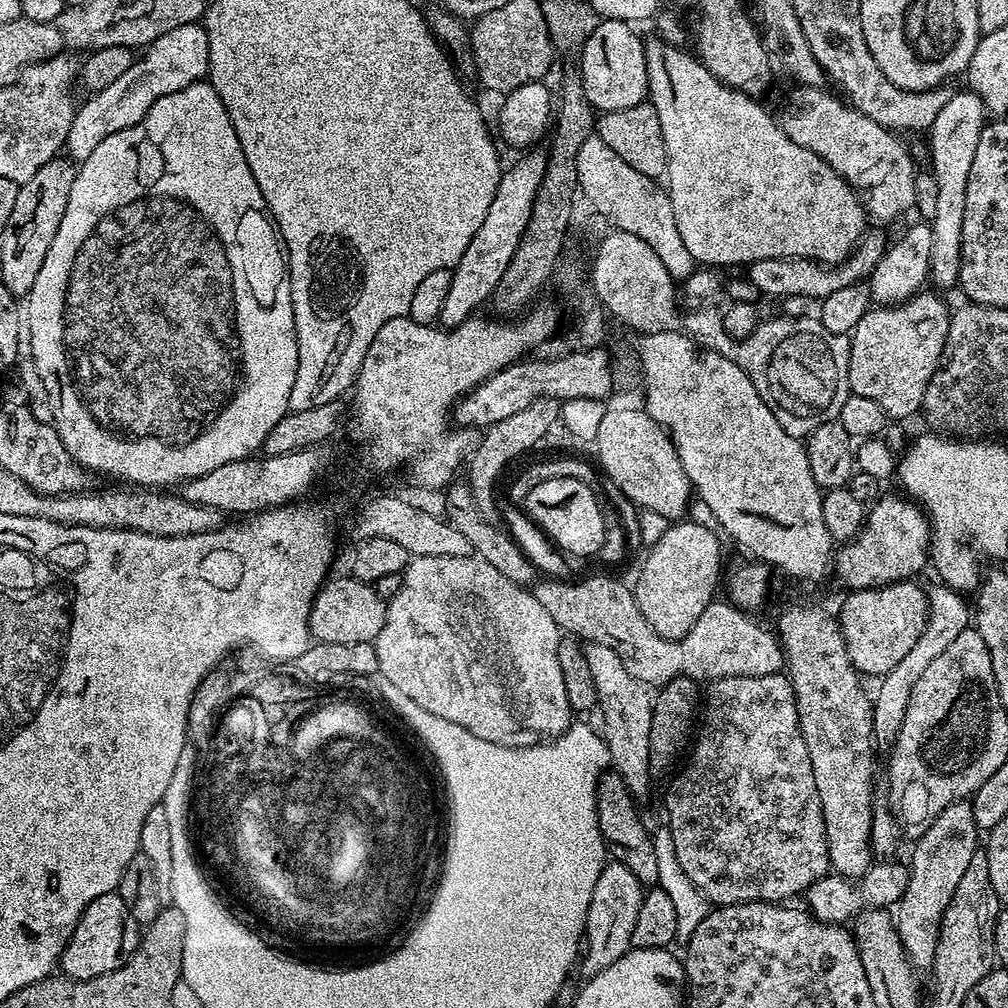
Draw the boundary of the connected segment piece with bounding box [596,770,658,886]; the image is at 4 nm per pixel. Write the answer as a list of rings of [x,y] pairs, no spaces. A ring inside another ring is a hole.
[[[605,770],[600,775],[600,781],[596,787],[596,813],[607,855],[615,863],[626,866],[626,870],[630,870],[634,878],[638,878],[640,884],[656,886],[658,885],[658,870],[654,866],[652,832],[644,825],[636,804],[637,801],[628,793],[626,782],[616,771]]]

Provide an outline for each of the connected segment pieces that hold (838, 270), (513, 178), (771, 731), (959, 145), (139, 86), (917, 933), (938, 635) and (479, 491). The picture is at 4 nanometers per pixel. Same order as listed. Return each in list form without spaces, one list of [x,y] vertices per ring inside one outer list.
[[[865,231],[852,253],[841,264],[820,264],[817,260],[806,258],[762,258],[747,265],[746,278],[758,286],[761,297],[767,296],[805,296],[808,300],[821,302],[834,290],[867,281],[874,266],[882,258],[886,239],[880,232]]]
[[[536,146],[517,156],[520,157],[500,173],[494,202],[490,202],[490,210],[486,210],[486,222],[478,226],[470,246],[466,246],[466,254],[462,254],[455,268],[451,269],[450,290],[439,318],[439,323],[445,328],[466,322],[483,309],[480,308],[483,304],[485,307],[491,301],[498,282],[502,282],[502,274],[506,274],[506,266],[510,266],[510,258],[514,258],[514,250],[518,250],[518,242],[522,242],[538,186],[542,186],[542,178],[546,174],[548,153],[543,147]]]
[[[775,672],[765,676],[727,676],[721,680],[711,681],[703,693],[698,727],[695,729],[690,751],[683,764],[679,771],[671,777],[673,780],[669,782],[668,793],[664,796],[664,808],[668,811],[666,827],[672,831],[674,850],[678,853],[678,863],[682,865],[682,870],[686,870],[690,882],[694,882],[694,886],[698,886],[698,890],[702,890],[702,894],[708,897],[713,905],[748,904],[751,900],[788,902],[791,901],[788,900],[791,896],[796,896],[799,892],[800,895],[807,893],[811,884],[818,882],[823,876],[829,875],[830,865],[826,850],[822,802],[818,802],[818,790],[814,786],[810,754],[806,750],[806,742],[802,738],[794,690],[787,675]]]
[[[971,90],[957,91],[938,110],[930,129],[932,136],[932,177],[938,182],[938,203],[930,217],[934,247],[930,249],[928,275],[937,289],[948,288],[960,279],[960,243],[962,242],[962,218],[966,214],[966,182],[970,178],[970,165],[974,162],[974,150],[978,150],[978,138],[986,123],[986,105],[981,96]]]
[[[200,22],[178,26],[174,30],[170,30],[170,34],[162,34],[162,38],[147,45],[143,49],[142,55],[144,57],[141,60],[140,57],[133,59],[130,70],[125,70],[115,82],[110,82],[110,86],[106,86],[106,90],[91,93],[87,97],[89,100],[77,107],[74,122],[70,122],[70,134],[66,134],[64,143],[67,159],[82,162],[86,158],[90,158],[90,154],[94,154],[96,147],[102,143],[102,138],[106,138],[110,134],[118,134],[118,130],[126,130],[130,126],[143,122],[150,106],[154,106],[154,102],[158,102],[158,98],[162,98],[166,94],[174,94],[191,84],[201,83],[207,77],[210,66],[208,31]]]
[[[959,800],[934,822],[921,836],[915,837],[912,848],[912,860],[908,864],[908,885],[906,894],[894,905],[894,919],[898,938],[908,955],[913,969],[931,969],[936,957],[936,947],[940,941],[940,923],[946,914],[946,906],[950,906],[950,898],[954,898],[954,890],[958,890],[958,881],[966,874],[966,866],[970,866],[970,858],[978,850],[982,840],[981,829],[974,822],[974,810],[968,800]]]
[[[940,582],[937,585],[937,588],[929,587],[927,589],[928,621],[922,634],[918,634],[918,642],[914,642],[914,646],[907,652],[906,658],[902,658],[902,662],[898,662],[898,666],[894,666],[894,670],[890,670],[882,677],[876,696],[874,692],[872,735],[877,745],[888,746],[896,739],[910,700],[910,690],[914,690],[914,682],[918,682],[918,678],[922,678],[922,673],[930,667],[930,662],[934,662],[934,658],[938,658],[938,654],[942,654],[942,650],[946,650],[946,646],[950,646],[950,642],[954,642],[954,638],[958,638],[958,634],[962,634],[962,630],[966,630],[970,626],[969,601],[967,604],[964,601],[967,599],[953,588],[949,588],[947,584]]]
[[[544,396],[541,400],[530,402],[526,410],[518,410],[518,414],[510,414],[510,418],[502,418],[502,422],[494,422],[488,428],[483,429],[481,442],[471,453],[466,464],[468,477],[466,483],[472,489],[474,502],[480,507],[480,514],[485,518],[492,518],[497,515],[496,479],[504,472],[504,467],[511,460],[519,458],[523,452],[531,450],[535,444],[539,445],[543,441],[547,428],[560,419],[561,401],[553,400],[551,396]]]

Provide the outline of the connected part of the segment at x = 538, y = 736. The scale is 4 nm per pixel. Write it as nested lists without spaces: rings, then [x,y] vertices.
[[[471,555],[462,558],[430,558],[418,556],[409,559],[404,569],[402,590],[387,601],[386,622],[374,641],[378,654],[379,675],[390,686],[398,686],[402,694],[414,698],[422,710],[430,710],[430,714],[438,714],[438,718],[446,718],[446,722],[458,722],[459,728],[470,730],[478,738],[486,738],[486,742],[494,742],[511,748],[525,748],[531,744],[542,744],[545,740],[555,740],[573,723],[574,713],[570,701],[566,699],[566,685],[562,682],[562,670],[558,667],[558,646],[562,639],[562,630],[550,618],[550,613],[538,603],[535,591],[525,585],[510,582],[506,574],[494,570],[490,562],[481,556]]]

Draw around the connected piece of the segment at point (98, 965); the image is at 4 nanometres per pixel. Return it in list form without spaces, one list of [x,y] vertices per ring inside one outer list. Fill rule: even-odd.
[[[119,891],[102,894],[102,898],[94,898],[94,902],[86,906],[78,926],[74,926],[74,934],[60,955],[59,971],[72,980],[89,980],[110,974],[110,970],[121,968],[134,954],[140,945],[141,935],[142,925],[130,910],[126,910],[126,902],[122,902]]]

